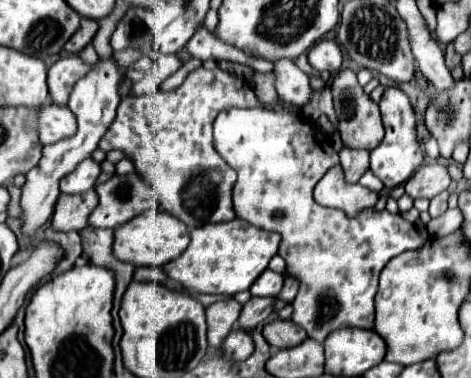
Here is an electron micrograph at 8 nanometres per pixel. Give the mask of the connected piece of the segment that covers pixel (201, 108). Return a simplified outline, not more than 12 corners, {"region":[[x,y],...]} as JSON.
{"region":[[197,68],[123,98],[99,148],[125,152],[189,228],[235,218],[213,120],[247,80]]}

